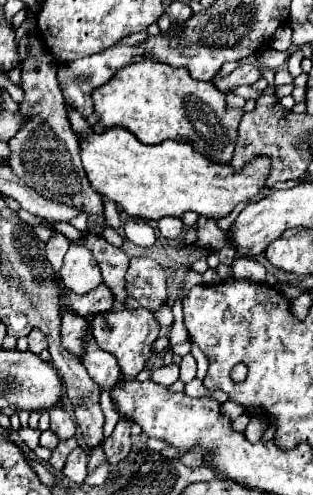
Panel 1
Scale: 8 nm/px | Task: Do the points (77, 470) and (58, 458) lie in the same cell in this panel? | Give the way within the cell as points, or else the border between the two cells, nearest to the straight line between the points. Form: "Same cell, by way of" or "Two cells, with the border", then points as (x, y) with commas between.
Two cells, with the border (60, 472), (64, 469), (64, 464), (66, 464), (67, 457), (71, 454), (71, 451), (73, 451), (73, 449), (76, 449), (78, 446), (82, 444)

